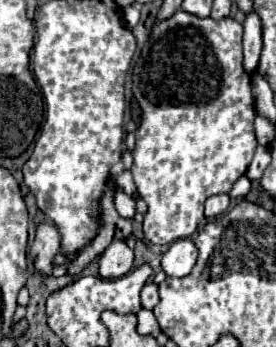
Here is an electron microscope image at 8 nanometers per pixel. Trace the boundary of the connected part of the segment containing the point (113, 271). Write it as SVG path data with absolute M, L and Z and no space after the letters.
M112 241L100 257L100 277L116 279L132 269L134 251L124 241Z

